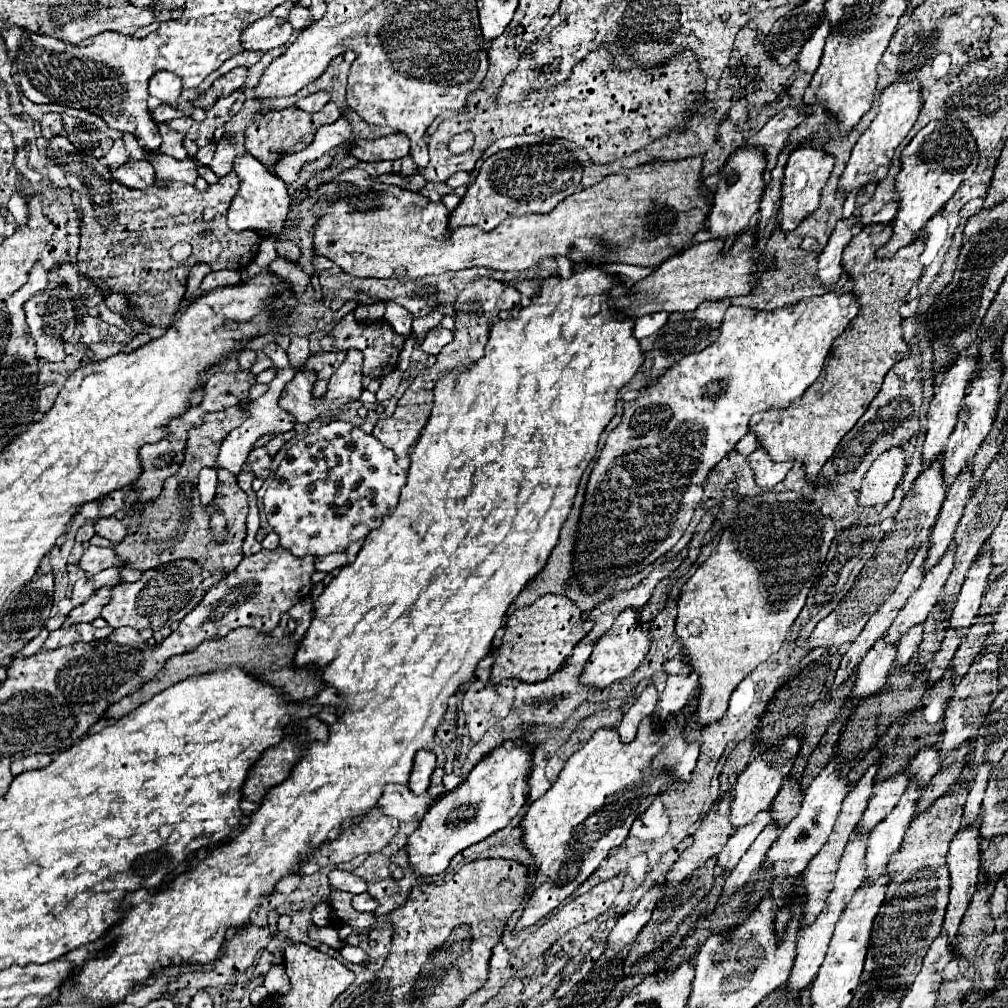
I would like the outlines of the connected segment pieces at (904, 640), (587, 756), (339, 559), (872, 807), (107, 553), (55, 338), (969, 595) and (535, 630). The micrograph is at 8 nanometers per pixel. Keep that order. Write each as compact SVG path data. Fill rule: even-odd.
M918 624L910 628L910 630L901 637L900 644L896 646L896 648L898 648L898 654L896 654L896 660L894 660L898 666L908 664L908 660L917 652L922 640L923 630L923 625Z
M684 712L664 722L664 730L656 730L652 718L644 718L630 744L620 742L618 732L612 728L596 730L596 734L568 758L554 786L530 804L520 820L520 830L524 848L534 856L536 882L512 936L550 914L576 890L608 856L610 848L626 840L632 822L652 804L652 796L658 794L662 786L672 784L674 778L690 780L700 744L688 744L684 740L684 724Z
M338 552L338 554L328 554L328 556L322 556L322 558L316 558L314 566L316 570L324 570L324 572L332 572L336 568L342 568L348 564L348 556L346 552Z
M904 772L904 774L898 774L898 776L890 778L890 780L886 780L886 782L876 784L874 794L868 800L868 808L864 810L862 820L856 826L854 834L872 832L874 826L880 824L892 812L892 808L898 804L898 800L904 794L908 782L910 782L910 776L908 776L908 772Z
M88 546L88 550L82 554L78 566L86 570L88 574L98 574L100 570L106 570L110 566L122 568L122 558L118 558L116 550L110 548L100 548L100 546Z
M62 284L54 290L44 290L34 294L26 304L24 304L24 312L26 312L26 322L30 328L30 334L34 336L36 342L36 354L42 360L48 362L60 362L64 360L64 344L72 338L74 326L76 326L76 312L72 306L72 298L68 296L68 284Z
M978 558L972 564L972 568L968 570L968 576L966 576L966 580L962 584L962 590L958 594L958 600L956 600L958 606L954 606L952 616L948 620L948 624L954 632L966 634L968 628L972 626L972 622L978 614L982 592L986 588L986 580L988 580L990 572L992 572L990 558Z
M546 594L532 606L518 608L504 626L502 644L494 650L494 664L490 682L498 684L504 678L516 678L522 682L540 682L552 676L564 660L572 654L572 648L592 630L592 622L582 620L582 612L566 596Z

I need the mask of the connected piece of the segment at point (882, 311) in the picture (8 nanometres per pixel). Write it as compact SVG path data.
M870 224L864 226L844 248L842 266L848 278L854 282L852 292L860 304L860 314L842 332L842 336L834 340L832 350L824 362L826 376L820 390L804 392L802 398L792 402L786 410L754 414L750 420L750 432L756 434L758 444L770 454L772 462L800 462L806 470L808 482L816 480L818 472L832 456L842 436L866 412L872 398L878 394L886 372L896 364L896 360L908 354L908 346L904 346L906 342L902 338L902 316L898 308L904 304L904 296L910 292L914 280L922 276L922 264L918 262L918 256L924 250L924 242L920 236L906 248L898 250L892 258L874 258L870 248L878 250L878 246L888 240L890 224Z

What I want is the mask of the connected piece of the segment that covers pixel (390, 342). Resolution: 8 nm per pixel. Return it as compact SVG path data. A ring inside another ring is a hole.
M350 312L332 328L330 334L326 334L320 340L320 346L326 352L344 352L344 350L352 350L352 348L364 352L364 368L362 368L364 374L372 376L372 378L382 378L396 368L398 354L404 346L404 338L400 334L396 334L386 320L378 320L374 324L360 324L354 320L354 314Z

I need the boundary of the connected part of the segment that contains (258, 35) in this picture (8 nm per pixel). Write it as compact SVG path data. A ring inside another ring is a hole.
M266 16L254 22L250 28L242 32L242 46L244 50L272 50L286 44L292 36L294 28L290 22L280 24L276 16Z

